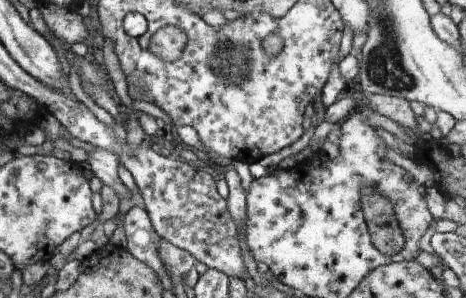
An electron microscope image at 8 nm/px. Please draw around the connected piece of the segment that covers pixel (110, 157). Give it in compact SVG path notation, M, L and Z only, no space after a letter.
M94 147L94 149L87 152L87 155L87 162L90 164L95 176L106 186L113 188L119 199L121 197L128 198L131 192L118 177L119 158L115 152L110 149Z

